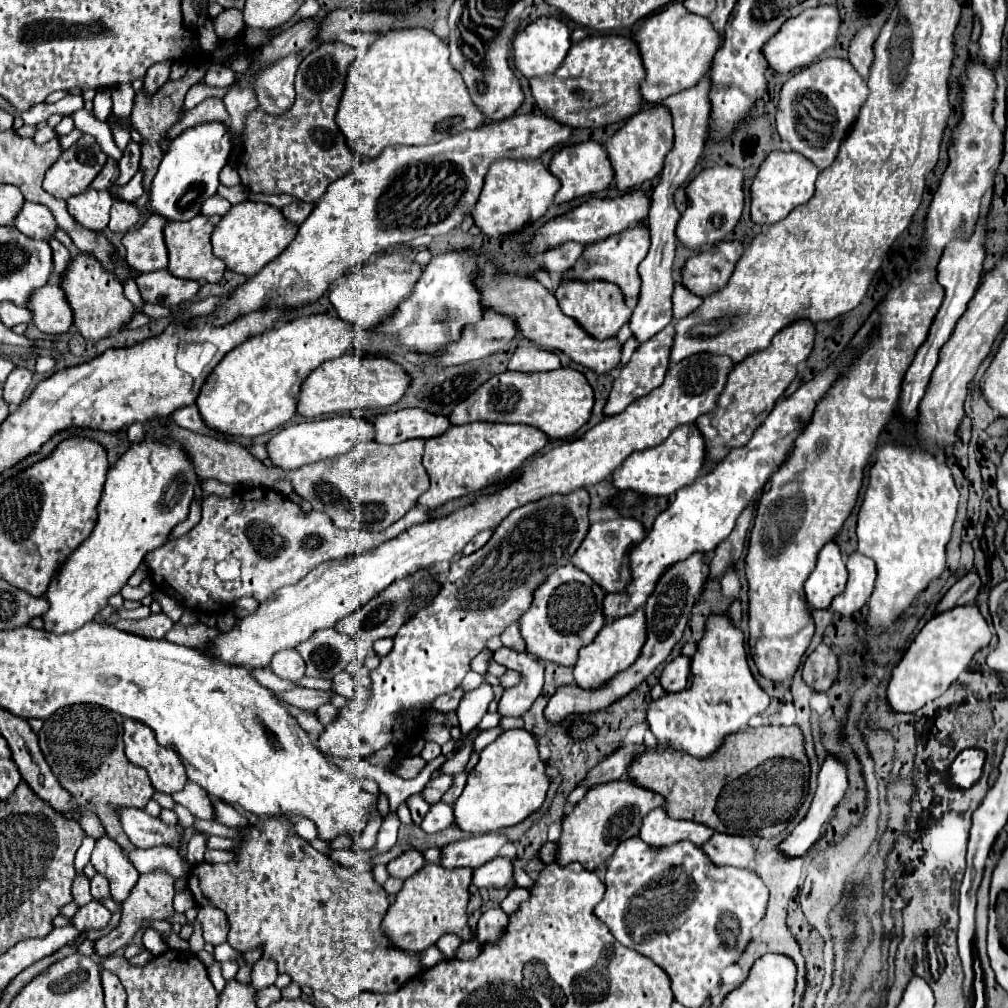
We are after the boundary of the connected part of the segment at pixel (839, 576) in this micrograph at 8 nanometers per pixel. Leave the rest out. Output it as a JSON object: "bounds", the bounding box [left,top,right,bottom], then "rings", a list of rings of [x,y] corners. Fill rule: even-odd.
{"bounds":[804,542,846,608],"rings":[[[828,542],[820,554],[814,572],[808,576],[804,590],[812,608],[828,608],[832,598],[846,586],[846,566],[836,542]]]}

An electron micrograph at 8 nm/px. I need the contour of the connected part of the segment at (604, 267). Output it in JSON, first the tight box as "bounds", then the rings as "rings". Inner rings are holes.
{"bounds":[564,224,650,298],"rings":[[[638,224],[634,228],[622,230],[622,234],[614,234],[602,242],[596,242],[594,246],[586,246],[586,254],[582,256],[582,262],[574,270],[568,270],[564,278],[576,278],[576,280],[608,280],[620,286],[624,298],[636,298],[640,290],[640,278],[638,278],[638,264],[646,258],[650,250],[650,230],[644,224]]]}

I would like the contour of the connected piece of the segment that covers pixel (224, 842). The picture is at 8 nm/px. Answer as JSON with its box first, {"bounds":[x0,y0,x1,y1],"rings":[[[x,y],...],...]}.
{"bounds":[206,836,234,850],"rings":[[[208,836],[206,848],[210,848],[210,850],[230,850],[230,848],[234,848],[234,840],[222,838],[222,836]]]}

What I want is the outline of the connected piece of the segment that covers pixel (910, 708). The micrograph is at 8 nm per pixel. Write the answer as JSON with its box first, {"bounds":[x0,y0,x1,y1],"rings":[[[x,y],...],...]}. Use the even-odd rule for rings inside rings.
{"bounds":[888,604,992,712],"rings":[[[976,604],[956,606],[940,612],[920,630],[916,640],[910,644],[898,666],[892,670],[888,684],[888,700],[896,712],[918,712],[926,702],[944,694],[952,682],[968,668],[974,654],[984,650],[992,640],[986,618]]]}

